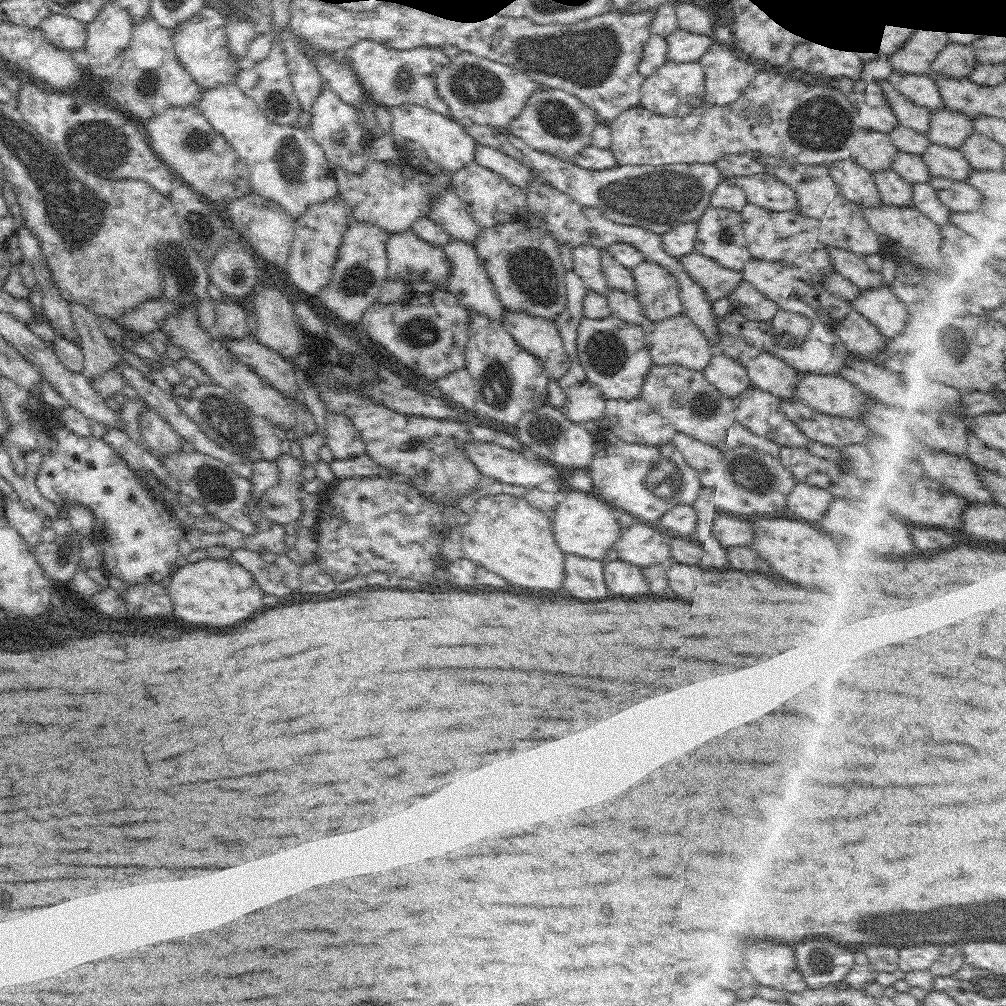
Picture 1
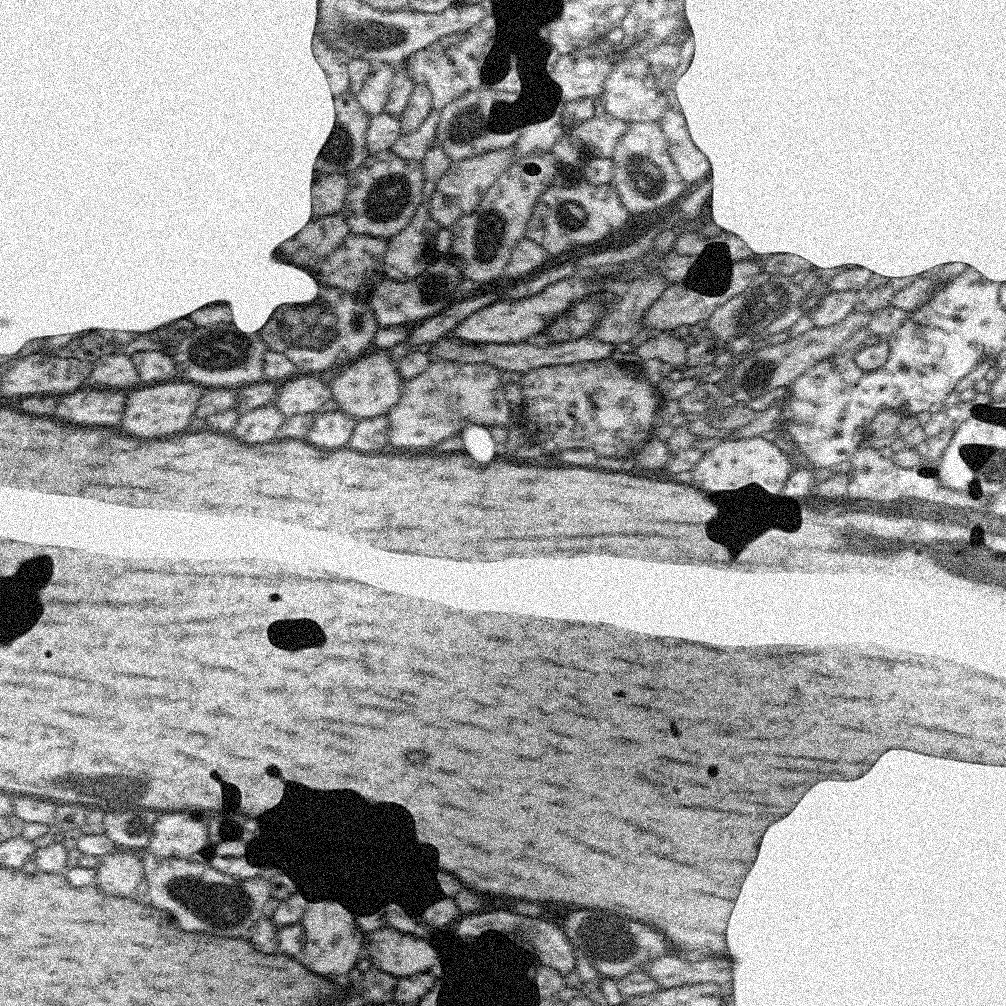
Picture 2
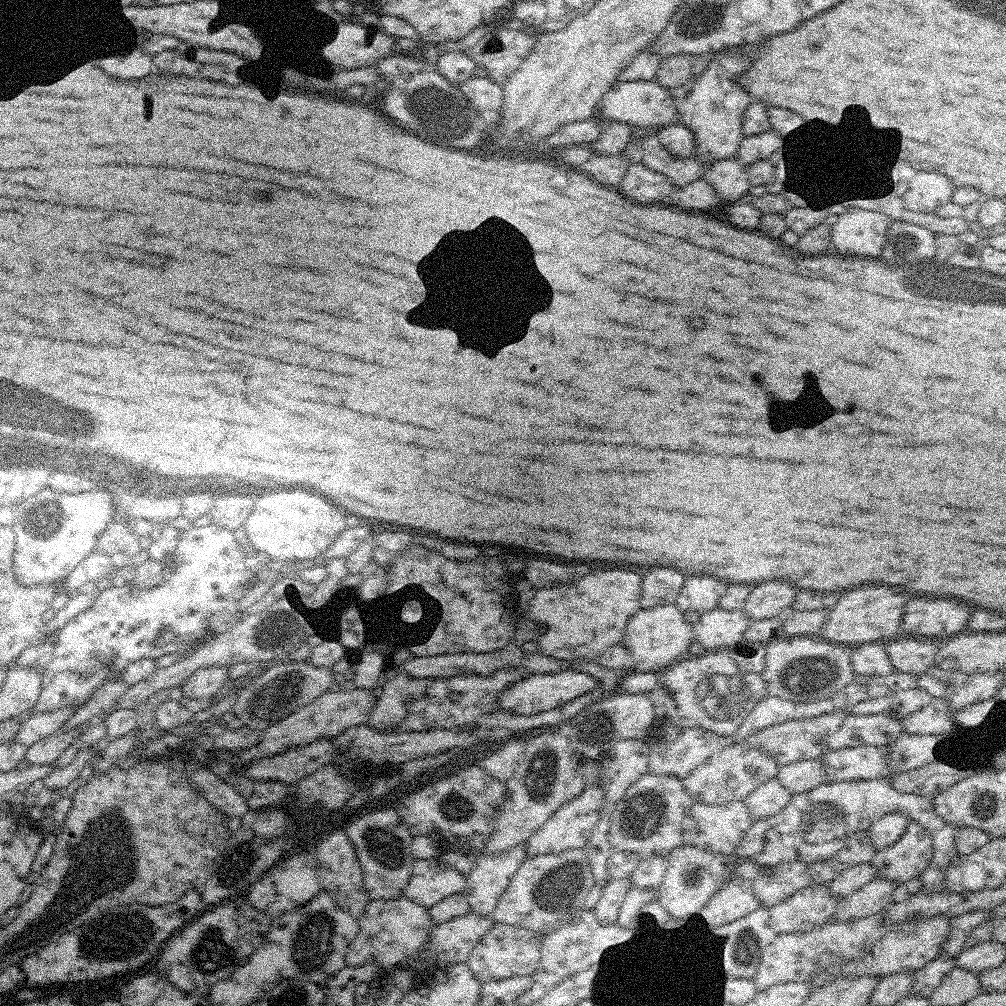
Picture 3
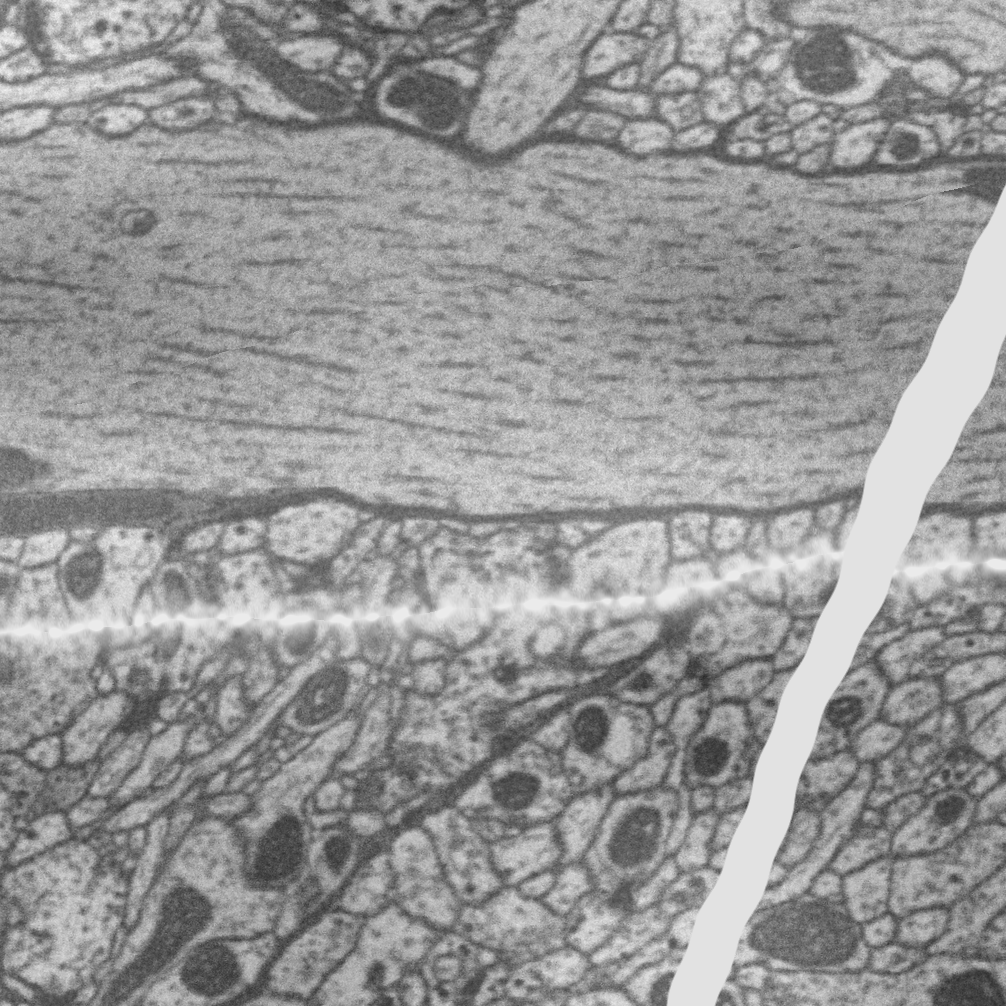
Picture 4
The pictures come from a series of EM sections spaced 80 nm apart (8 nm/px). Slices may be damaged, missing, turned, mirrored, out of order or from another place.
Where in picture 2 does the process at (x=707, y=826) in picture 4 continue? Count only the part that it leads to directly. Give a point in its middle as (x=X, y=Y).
(x=419, y=105)

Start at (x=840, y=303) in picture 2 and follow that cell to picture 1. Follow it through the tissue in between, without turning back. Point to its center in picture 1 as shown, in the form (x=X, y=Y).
(x=158, y=437)

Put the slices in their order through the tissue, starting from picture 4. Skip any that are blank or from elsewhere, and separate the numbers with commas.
4, 1, 3, 2

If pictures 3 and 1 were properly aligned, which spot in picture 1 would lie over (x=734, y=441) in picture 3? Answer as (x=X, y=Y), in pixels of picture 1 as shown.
(x=660, y=791)

